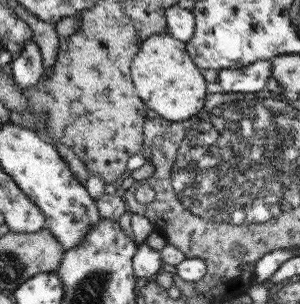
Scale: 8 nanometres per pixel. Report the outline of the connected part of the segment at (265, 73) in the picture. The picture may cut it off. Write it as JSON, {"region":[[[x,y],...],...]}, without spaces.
{"region":[[[270,60],[255,61],[241,69],[222,69],[218,71],[219,85],[225,93],[256,94],[261,91],[272,76]]]}

